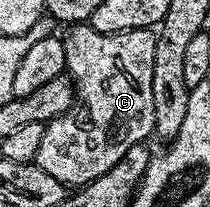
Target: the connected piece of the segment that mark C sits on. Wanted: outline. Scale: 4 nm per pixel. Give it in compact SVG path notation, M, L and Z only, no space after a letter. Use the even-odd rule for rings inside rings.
M89 22L72 24L61 37L66 51L66 72L74 81L74 104L46 125L34 163L56 182L77 190L108 174L128 150L137 144L146 144L154 136L152 114L152 58L156 58L156 35L149 28L133 28L127 32L101 32Z

